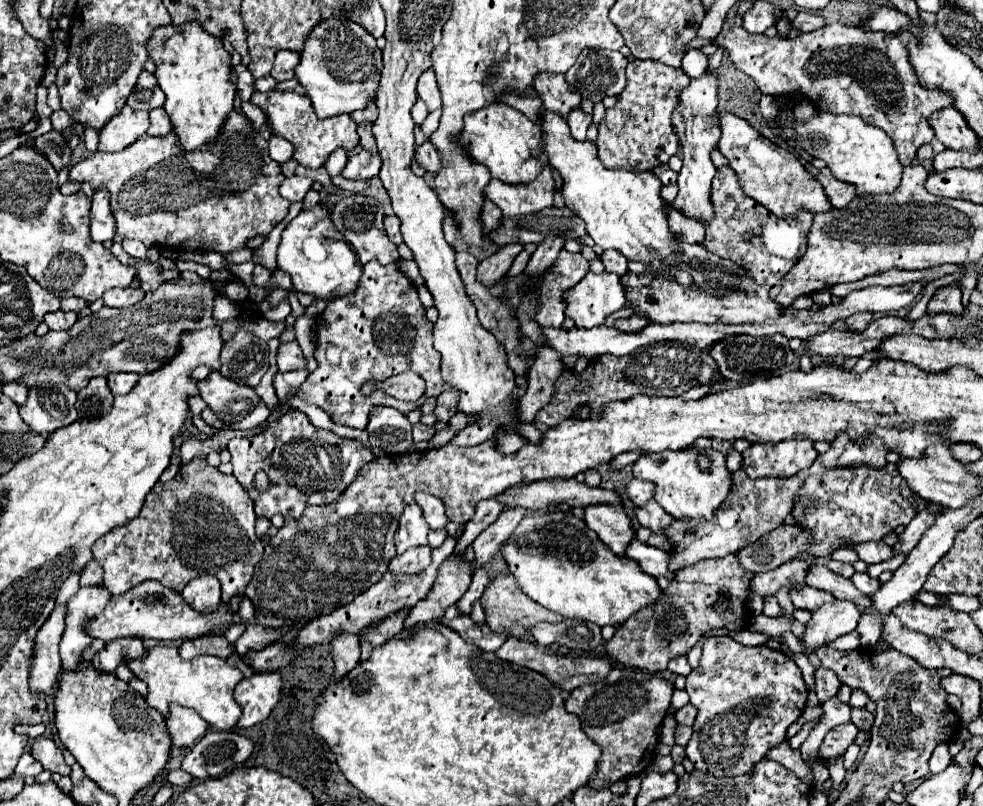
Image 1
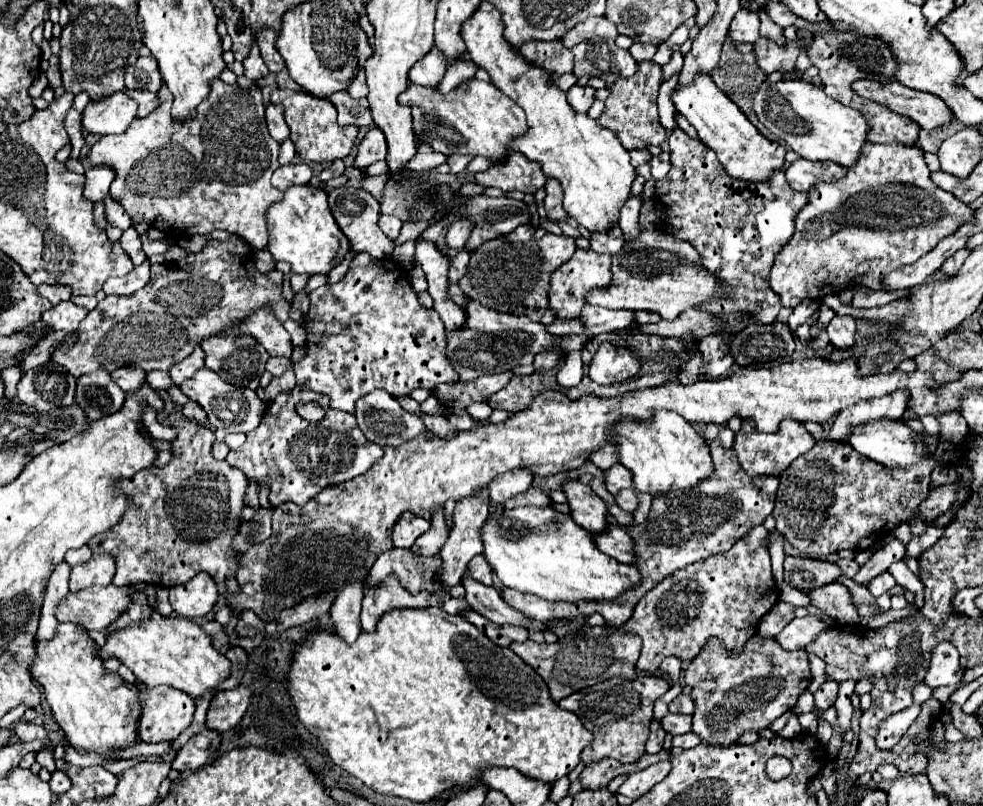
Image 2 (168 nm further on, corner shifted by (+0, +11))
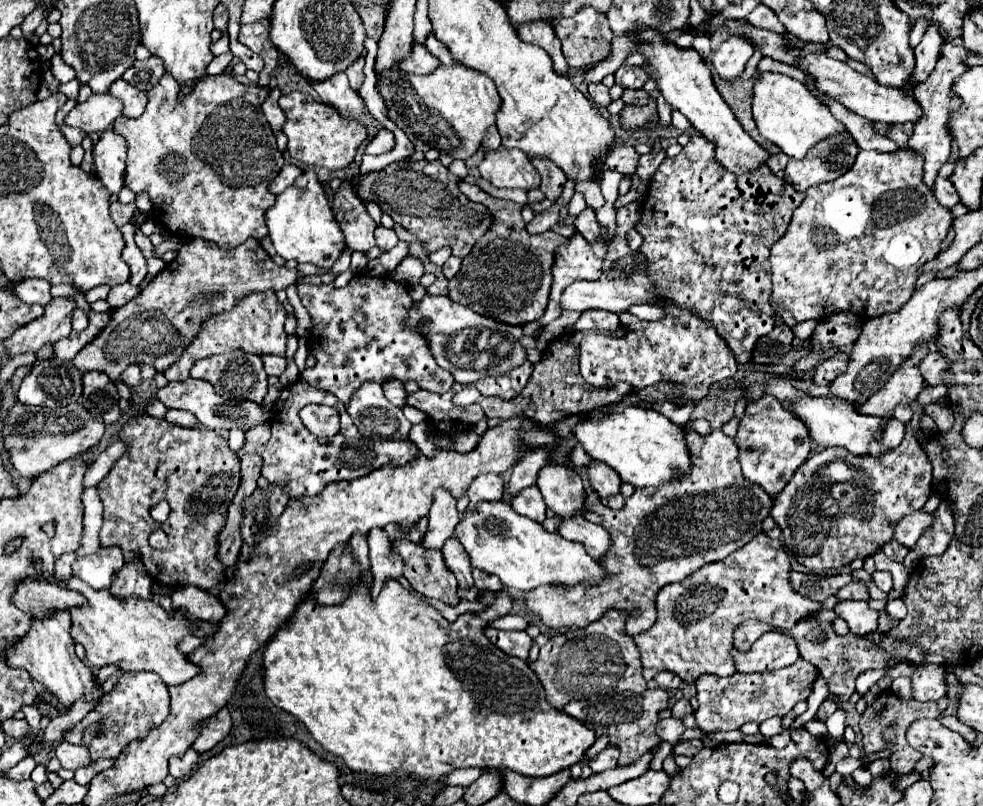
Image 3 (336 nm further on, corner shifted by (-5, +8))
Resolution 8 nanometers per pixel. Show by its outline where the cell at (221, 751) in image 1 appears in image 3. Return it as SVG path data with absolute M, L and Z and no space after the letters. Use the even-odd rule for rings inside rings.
M187 750L181 758L176 756L169 760L169 774L177 780L187 776L199 762L199 754L195 750Z

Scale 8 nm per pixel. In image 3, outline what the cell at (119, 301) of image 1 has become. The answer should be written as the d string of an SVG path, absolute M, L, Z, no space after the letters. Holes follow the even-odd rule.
M123 282L123 284L111 288L111 292L107 296L107 302L109 302L111 308L119 308L119 306L127 304L131 298L135 298L139 292L141 292L141 286L135 286L131 282Z

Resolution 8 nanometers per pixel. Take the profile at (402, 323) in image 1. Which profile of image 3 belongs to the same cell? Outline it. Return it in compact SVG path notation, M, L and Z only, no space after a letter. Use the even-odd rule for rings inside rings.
M357 274L345 288L299 284L297 292L313 322L307 344L317 362L299 374L309 386L327 390L347 404L365 382L401 380L405 384L415 380L423 390L431 392L447 392L455 384L451 372L435 362L423 332L405 324L415 304L405 284L395 282L391 276Z

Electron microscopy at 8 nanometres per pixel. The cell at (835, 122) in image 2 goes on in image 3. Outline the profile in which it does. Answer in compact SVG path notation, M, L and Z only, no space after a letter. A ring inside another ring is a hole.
M775 72L761 74L761 78L755 82L755 88L753 88L751 110L761 136L777 144L793 160L803 160L805 154L825 138L843 136L845 142L855 142L851 132L845 128L845 124L839 122L831 114L831 110L805 88L805 84L785 74L775 74Z

